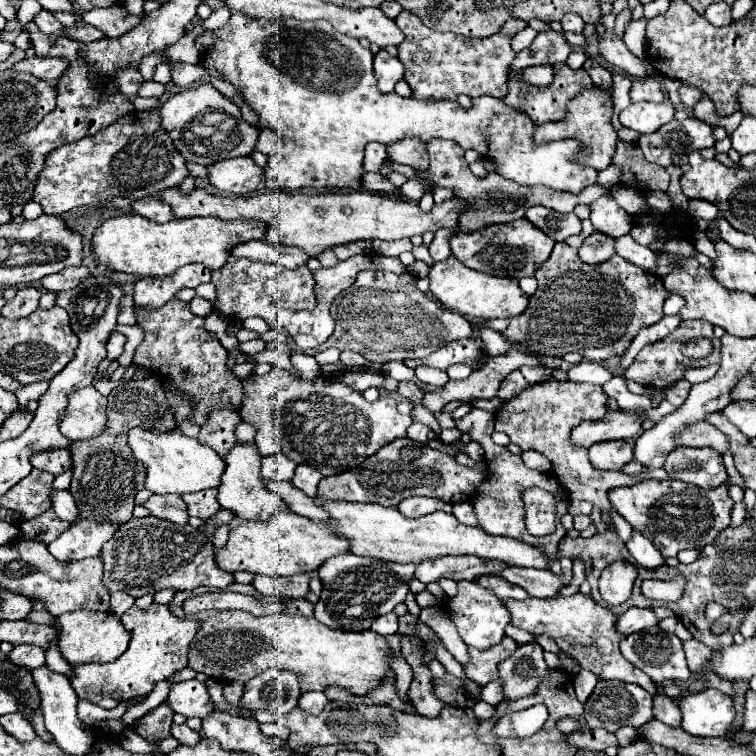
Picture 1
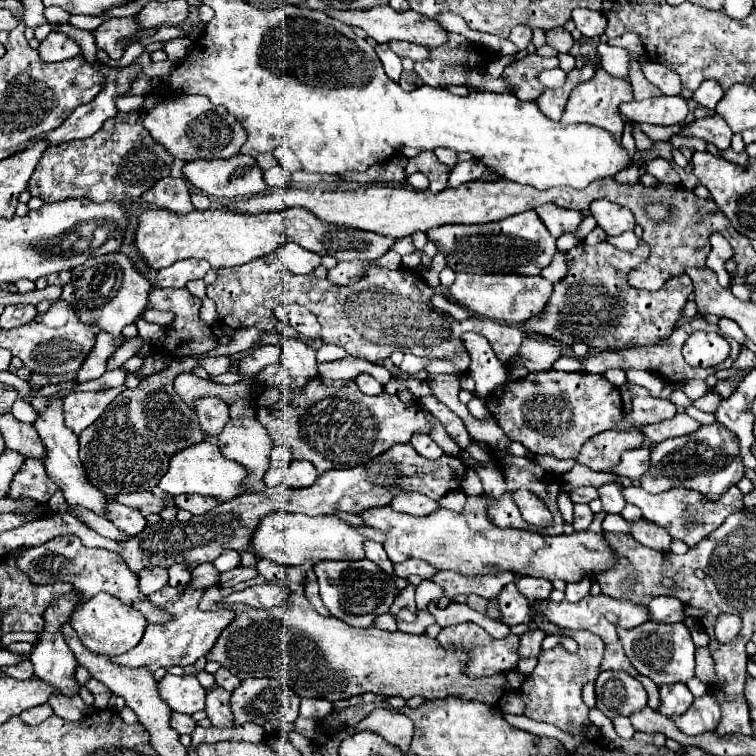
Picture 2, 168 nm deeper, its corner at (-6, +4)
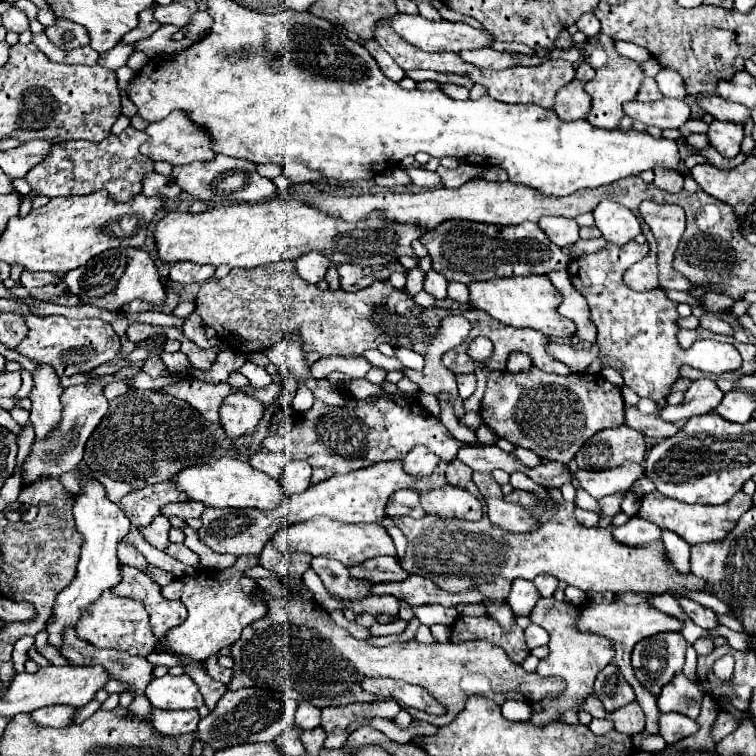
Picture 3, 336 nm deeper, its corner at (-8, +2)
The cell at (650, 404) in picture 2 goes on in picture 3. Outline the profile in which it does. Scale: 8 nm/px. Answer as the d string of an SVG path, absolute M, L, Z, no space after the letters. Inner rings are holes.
M700 378L690 384L690 388L684 394L684 402L678 406L662 406L660 416L666 422L682 422L692 416L702 416L712 412L724 398L724 392L716 386L710 378Z

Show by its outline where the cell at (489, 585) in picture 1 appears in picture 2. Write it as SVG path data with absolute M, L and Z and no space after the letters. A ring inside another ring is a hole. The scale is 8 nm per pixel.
M522 576L516 580L516 586L518 590L530 600L546 600L552 592L552 582L546 580L546 578L528 578L528 576Z

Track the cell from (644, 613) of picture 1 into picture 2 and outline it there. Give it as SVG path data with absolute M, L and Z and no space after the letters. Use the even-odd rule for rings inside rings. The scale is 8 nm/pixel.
M658 596L648 604L652 622L666 622L666 624L684 622L684 618L686 618L684 608L686 608L686 604L682 604L680 600L672 598L672 596Z

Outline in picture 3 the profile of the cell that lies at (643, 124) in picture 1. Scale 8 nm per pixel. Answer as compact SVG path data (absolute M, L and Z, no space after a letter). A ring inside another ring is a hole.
M660 98L656 102L626 102L624 112L632 120L640 120L646 126L658 126L660 130L666 128L680 128L690 118L690 106L684 100L668 100Z

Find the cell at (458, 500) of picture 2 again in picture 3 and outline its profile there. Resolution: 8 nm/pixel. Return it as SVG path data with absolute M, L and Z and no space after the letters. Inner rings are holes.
M444 486L444 490L432 490L424 496L420 496L420 502L424 504L426 514L436 516L450 516L450 518L464 518L464 520L476 520L482 518L482 504L478 498L474 498L470 492Z

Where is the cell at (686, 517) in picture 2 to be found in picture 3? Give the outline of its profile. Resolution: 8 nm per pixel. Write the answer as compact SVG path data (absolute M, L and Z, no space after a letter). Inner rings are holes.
M742 490L736 492L732 496L732 500L728 500L722 506L702 506L702 504L686 504L680 500L670 500L664 498L656 492L646 494L642 498L638 516L658 524L660 528L666 528L670 532L676 532L680 538L684 538L688 544L700 544L700 542L712 542L712 540L720 540L728 534L728 530L732 530L732 524L736 524L740 520L740 516L752 508L752 498L746 496Z

